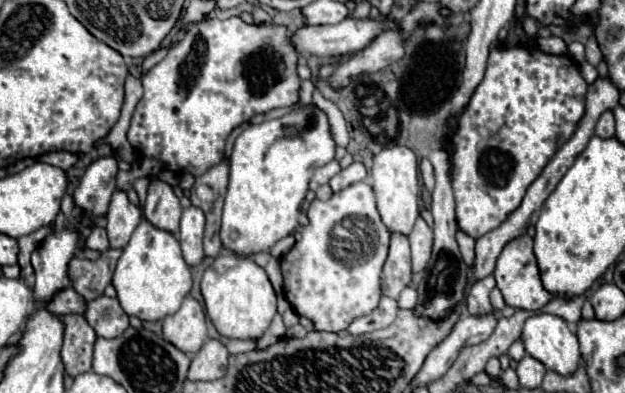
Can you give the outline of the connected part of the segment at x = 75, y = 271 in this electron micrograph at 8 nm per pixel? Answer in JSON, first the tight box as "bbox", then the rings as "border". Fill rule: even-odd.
{"bbox":[69,249,121,301],"border":[[[107,249],[105,253],[101,253],[101,257],[95,263],[89,259],[75,257],[69,265],[73,289],[79,295],[83,295],[85,301],[101,297],[105,287],[113,279],[113,271],[119,257],[121,257],[121,249]]]}

